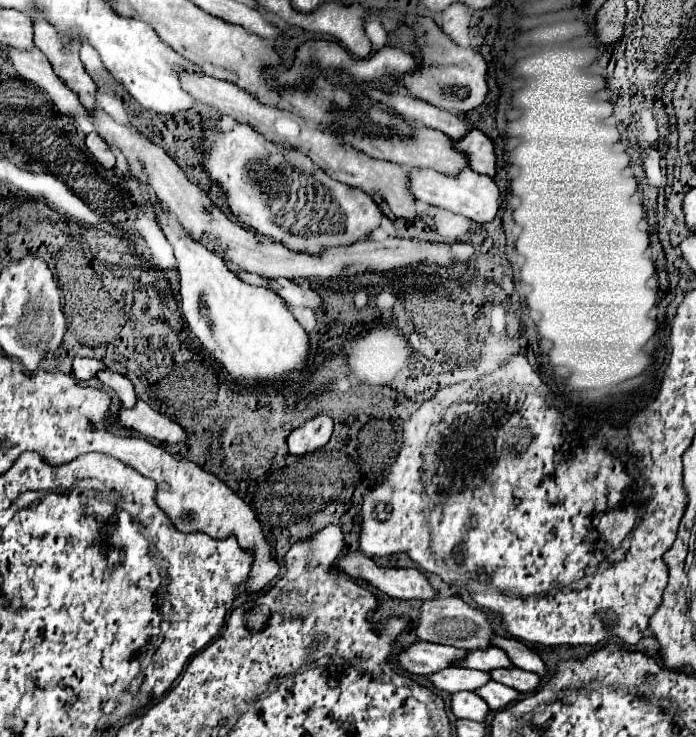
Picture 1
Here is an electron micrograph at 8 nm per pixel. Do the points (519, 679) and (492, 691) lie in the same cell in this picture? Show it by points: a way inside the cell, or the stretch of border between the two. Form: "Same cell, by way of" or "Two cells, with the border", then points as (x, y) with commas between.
Two cells, with the border (491, 679), (495, 680), (496, 682), (499, 682), (500, 684), (504, 684), (504, 686), (509, 686), (510, 688), (517, 690), (520, 693), (520, 696)

